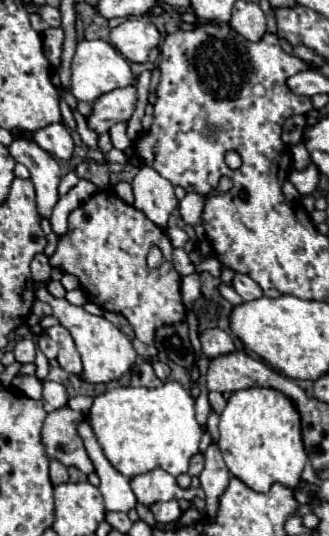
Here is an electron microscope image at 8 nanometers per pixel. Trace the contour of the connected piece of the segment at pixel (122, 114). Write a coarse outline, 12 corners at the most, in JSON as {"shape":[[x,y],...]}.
{"shape":[[114,89],[92,103],[88,127],[106,133],[128,121],[136,89]]}

